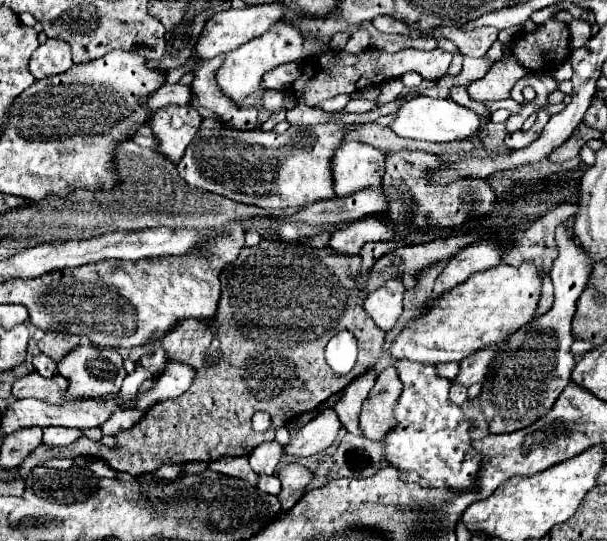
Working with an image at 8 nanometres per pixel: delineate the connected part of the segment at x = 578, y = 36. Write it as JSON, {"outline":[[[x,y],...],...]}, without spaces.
{"outline":[[[571,20],[567,24],[567,28],[571,30],[571,40],[569,40],[571,48],[580,48],[591,36],[591,30],[589,30],[591,26],[587,22],[583,22],[583,20]]]}

